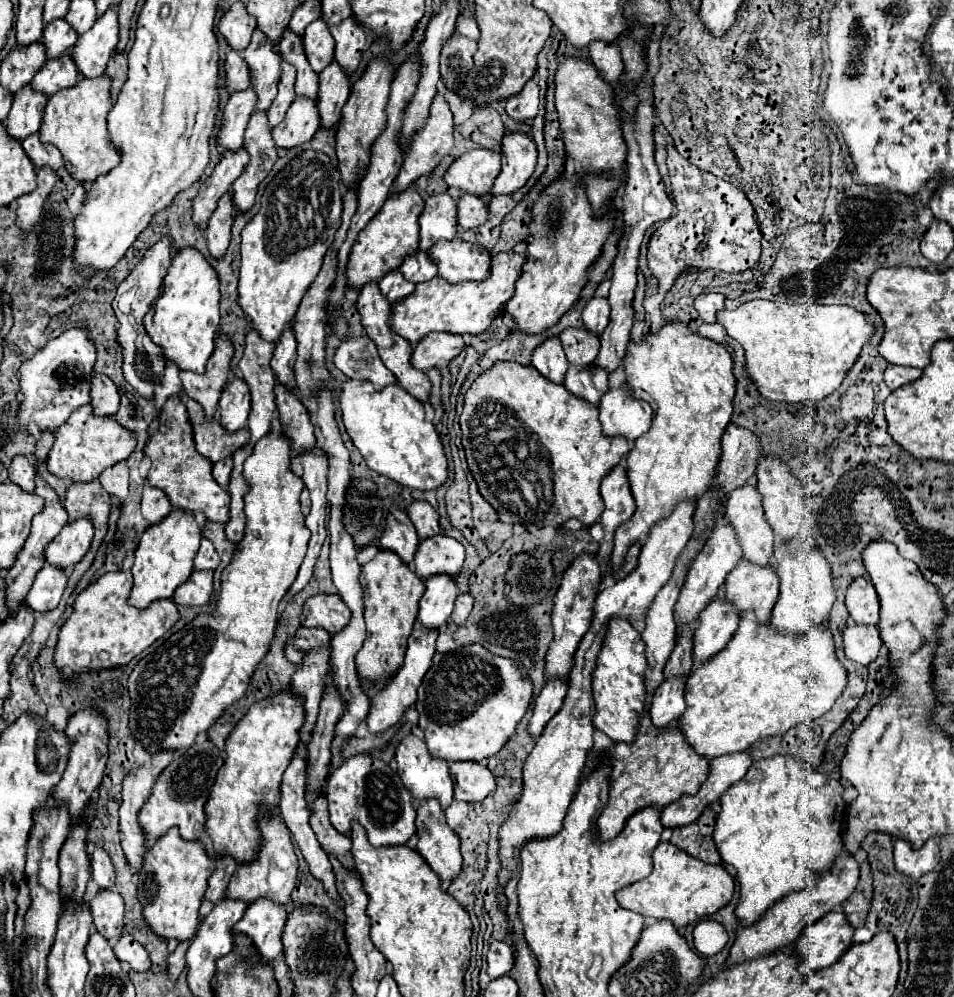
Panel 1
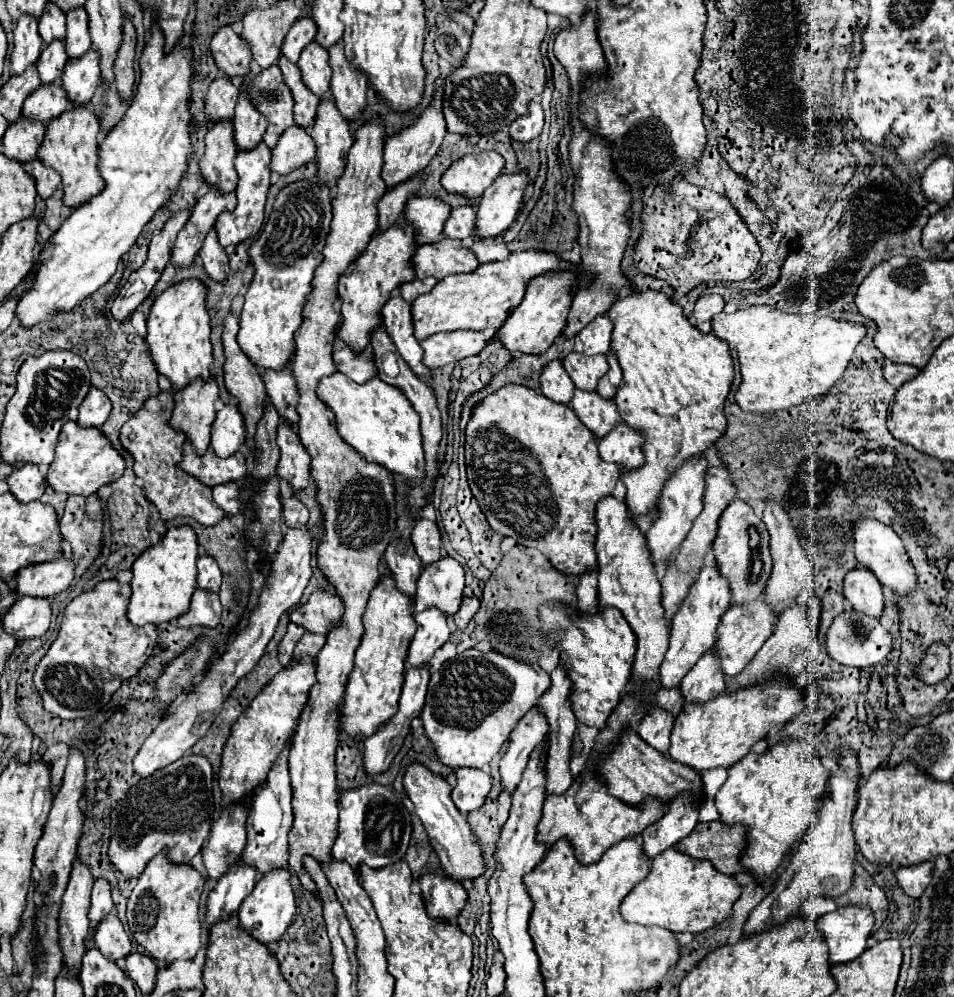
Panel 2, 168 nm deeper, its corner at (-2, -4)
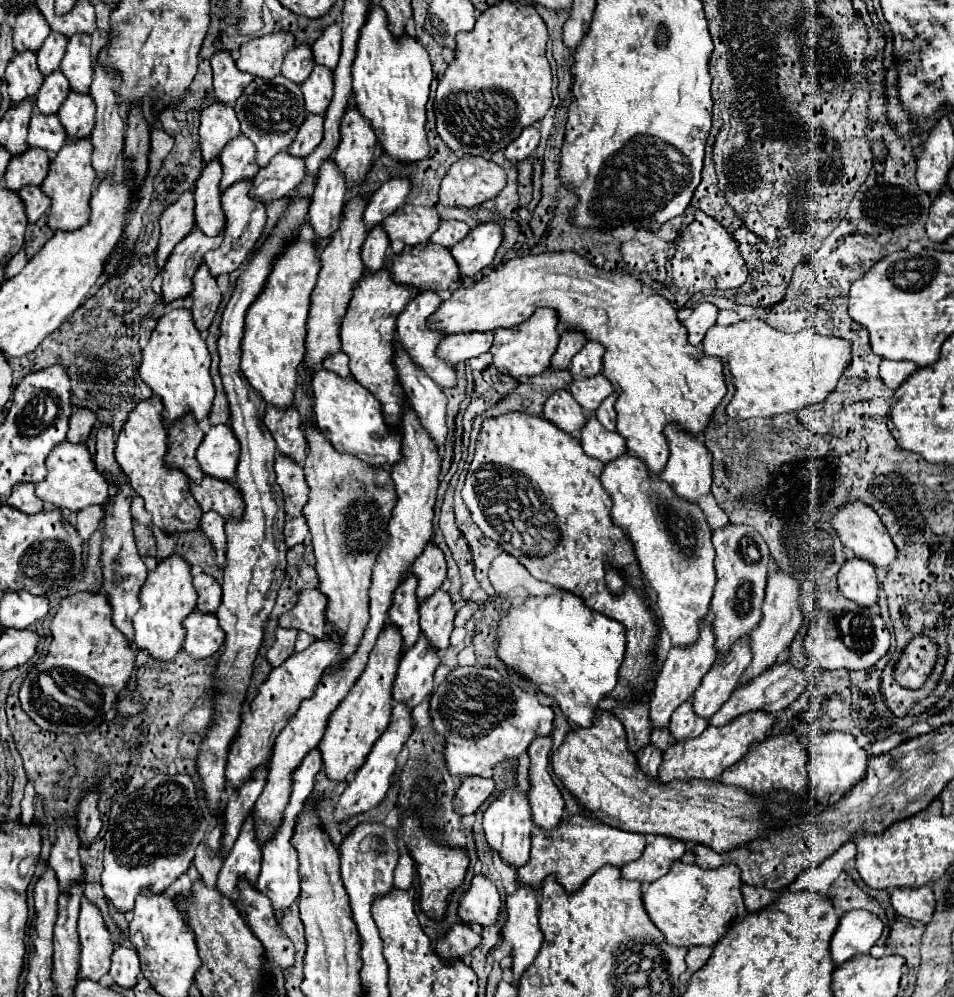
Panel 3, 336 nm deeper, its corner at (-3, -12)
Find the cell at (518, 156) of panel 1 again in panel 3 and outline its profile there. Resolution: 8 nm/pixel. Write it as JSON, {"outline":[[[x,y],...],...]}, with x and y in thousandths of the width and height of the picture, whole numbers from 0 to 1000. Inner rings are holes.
{"outline":[[[524,217],[501,225],[482,241],[472,253],[482,267],[482,277],[495,277],[497,273],[516,265],[520,251],[528,239],[528,221]]]}

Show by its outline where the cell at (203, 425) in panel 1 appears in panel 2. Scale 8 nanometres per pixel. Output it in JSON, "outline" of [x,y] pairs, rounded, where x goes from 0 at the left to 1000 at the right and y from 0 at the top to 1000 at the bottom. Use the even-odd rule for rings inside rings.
{"outline":[[[194,443],[194,459],[190,463],[190,469],[219,489],[238,483],[251,483],[259,475],[255,453],[248,453],[236,461],[223,457],[223,451],[217,451],[215,457],[202,457],[202,449],[198,449],[198,443]]]}

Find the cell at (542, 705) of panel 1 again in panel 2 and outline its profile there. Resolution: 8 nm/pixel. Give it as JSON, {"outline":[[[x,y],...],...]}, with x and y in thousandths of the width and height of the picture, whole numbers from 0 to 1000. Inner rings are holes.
{"outline":[[[561,708],[555,712],[555,716],[550,716],[550,720],[534,738],[534,750],[523,764],[525,794],[540,792],[557,754],[565,748],[571,748],[571,738],[573,738],[571,718],[567,718],[567,714],[563,714]]]}

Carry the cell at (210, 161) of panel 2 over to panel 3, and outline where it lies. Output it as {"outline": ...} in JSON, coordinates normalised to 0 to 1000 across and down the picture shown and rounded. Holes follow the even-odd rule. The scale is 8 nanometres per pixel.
{"outline":[[[231,156],[214,166],[210,179],[203,185],[205,199],[205,227],[216,237],[226,237],[237,227],[237,215],[233,213],[233,193],[231,193],[233,164]]]}

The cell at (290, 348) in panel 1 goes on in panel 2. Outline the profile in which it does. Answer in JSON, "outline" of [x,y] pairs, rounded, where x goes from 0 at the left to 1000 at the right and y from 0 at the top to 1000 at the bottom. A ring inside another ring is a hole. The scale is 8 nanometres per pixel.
{"outline":[[[297,369],[295,373],[286,373],[280,371],[276,375],[276,383],[280,389],[280,397],[284,399],[284,405],[288,407],[292,419],[297,419],[299,423],[303,423],[305,427],[311,429],[313,423],[313,415],[311,415],[311,401],[313,401],[313,393],[311,393],[311,385],[307,381],[307,373],[305,369]]]}

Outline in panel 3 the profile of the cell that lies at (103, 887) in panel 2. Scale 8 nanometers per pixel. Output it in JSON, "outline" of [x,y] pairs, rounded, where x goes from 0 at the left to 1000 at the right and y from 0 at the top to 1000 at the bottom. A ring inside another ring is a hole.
{"outline":[[[86,903],[82,921],[82,939],[86,947],[84,981],[105,983],[115,973],[119,945],[107,921],[107,915],[92,903]]]}

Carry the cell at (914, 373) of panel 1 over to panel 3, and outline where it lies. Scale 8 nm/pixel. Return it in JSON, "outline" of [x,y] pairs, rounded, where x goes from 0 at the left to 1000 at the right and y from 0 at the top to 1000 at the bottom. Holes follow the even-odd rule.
{"outline":[[[925,361],[922,365],[922,379],[927,381],[927,385],[933,391],[939,391],[950,379],[954,379],[954,375],[958,375],[960,365],[956,363],[933,363],[933,361]]]}

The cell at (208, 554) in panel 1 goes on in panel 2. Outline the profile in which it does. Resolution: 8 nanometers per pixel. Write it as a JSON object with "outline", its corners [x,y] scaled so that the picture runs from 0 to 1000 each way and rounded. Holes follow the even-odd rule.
{"outline":[[[209,558],[206,562],[206,572],[209,572],[209,578],[206,578],[206,588],[215,594],[230,594],[230,588],[232,588],[232,572],[227,568],[225,562],[219,562],[219,558]]]}

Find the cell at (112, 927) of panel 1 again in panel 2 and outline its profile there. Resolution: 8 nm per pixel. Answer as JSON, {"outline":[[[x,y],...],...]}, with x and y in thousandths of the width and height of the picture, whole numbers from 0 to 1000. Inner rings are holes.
{"outline":[[[118,917],[110,919],[110,923],[102,929],[100,949],[116,965],[123,965],[123,963],[135,959],[137,953],[139,953],[137,943],[129,933],[127,923],[123,919],[118,919]]]}

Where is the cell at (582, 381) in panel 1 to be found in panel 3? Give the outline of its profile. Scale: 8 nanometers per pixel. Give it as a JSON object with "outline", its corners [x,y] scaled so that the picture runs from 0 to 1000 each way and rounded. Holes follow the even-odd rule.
{"outline":[[[623,417],[614,419],[614,425],[608,433],[608,443],[610,443],[610,449],[616,457],[627,459],[631,463],[639,463],[646,457],[656,453],[656,445],[652,441],[652,435],[648,435],[646,431],[635,433]]]}

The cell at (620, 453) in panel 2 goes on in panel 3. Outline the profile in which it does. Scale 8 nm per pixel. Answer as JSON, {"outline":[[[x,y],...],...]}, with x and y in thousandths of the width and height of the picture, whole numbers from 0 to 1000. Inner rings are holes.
{"outline":[[[648,457],[644,465],[635,465],[633,473],[629,477],[631,487],[642,497],[642,524],[654,532],[665,548],[671,572],[675,582],[681,586],[681,590],[688,594],[688,614],[694,620],[694,628],[704,638],[704,648],[723,648],[732,640],[732,622],[742,616],[742,608],[746,602],[748,592],[748,550],[744,544],[746,534],[740,528],[740,520],[736,520],[736,512],[730,506],[723,506],[715,499],[711,499],[704,489],[698,483],[688,483],[681,479],[677,465],[660,457]]]}

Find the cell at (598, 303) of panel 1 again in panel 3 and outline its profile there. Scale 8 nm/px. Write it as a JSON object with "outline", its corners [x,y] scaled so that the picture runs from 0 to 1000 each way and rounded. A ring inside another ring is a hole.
{"outline":[[[625,341],[614,343],[614,347],[600,359],[600,365],[597,365],[600,377],[602,379],[614,379],[614,377],[627,375],[631,371],[633,353],[635,351]]]}

